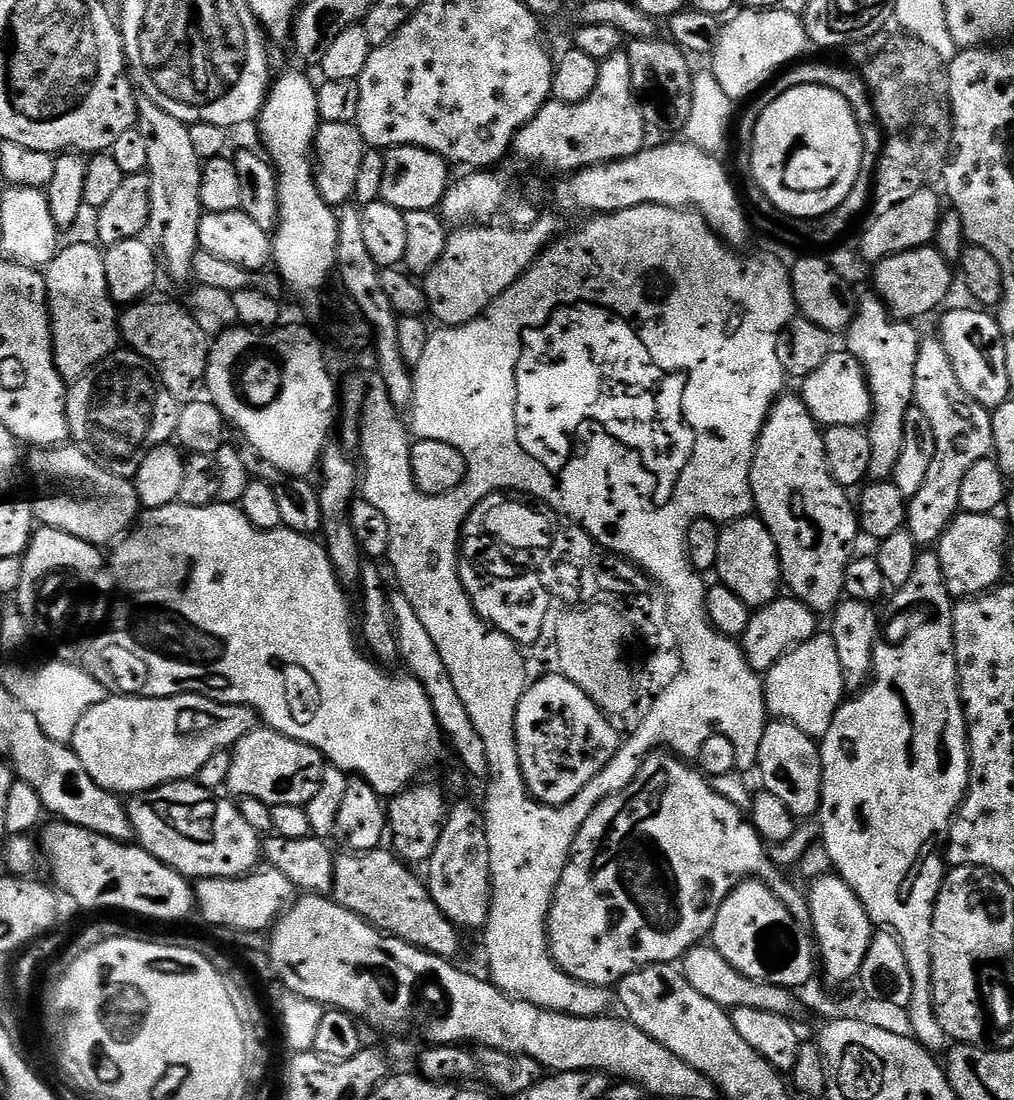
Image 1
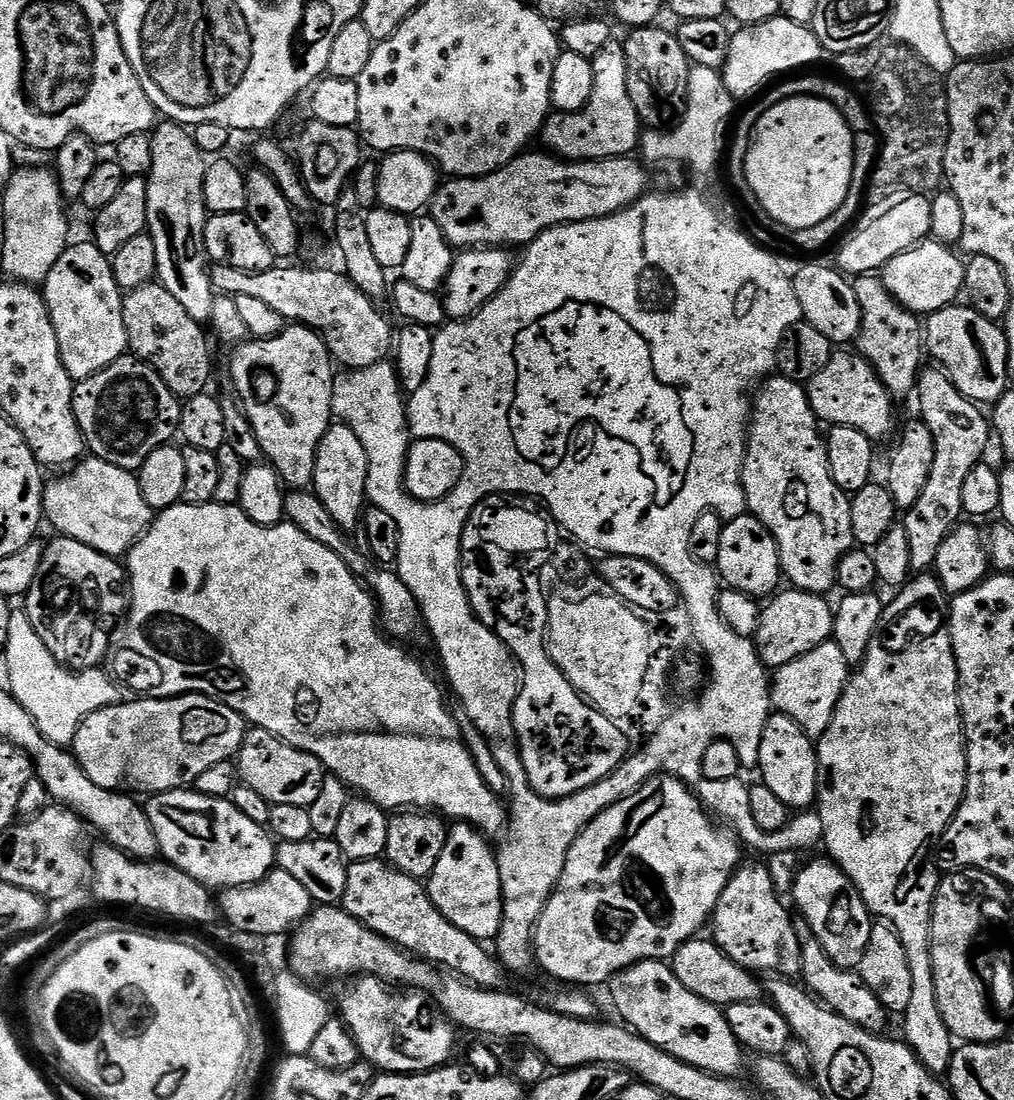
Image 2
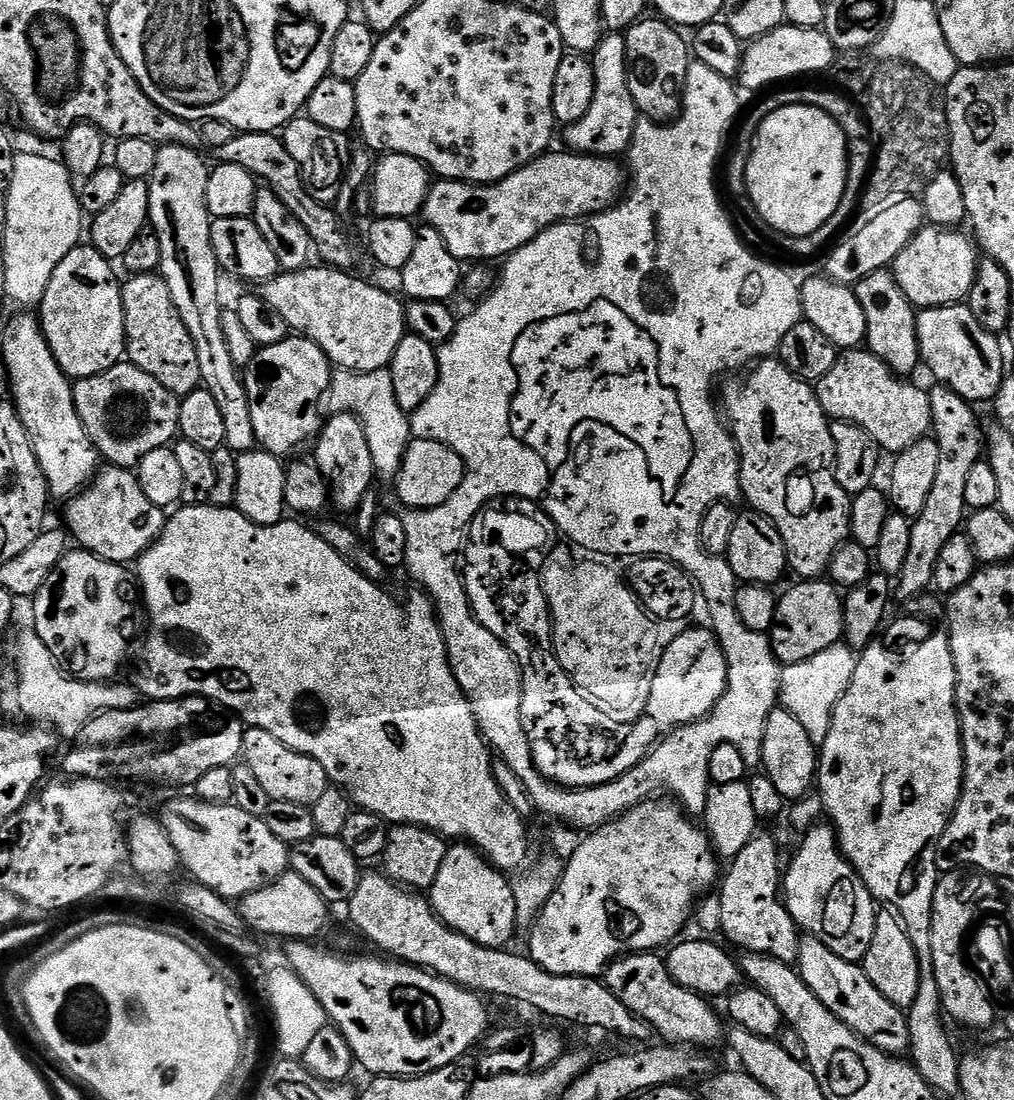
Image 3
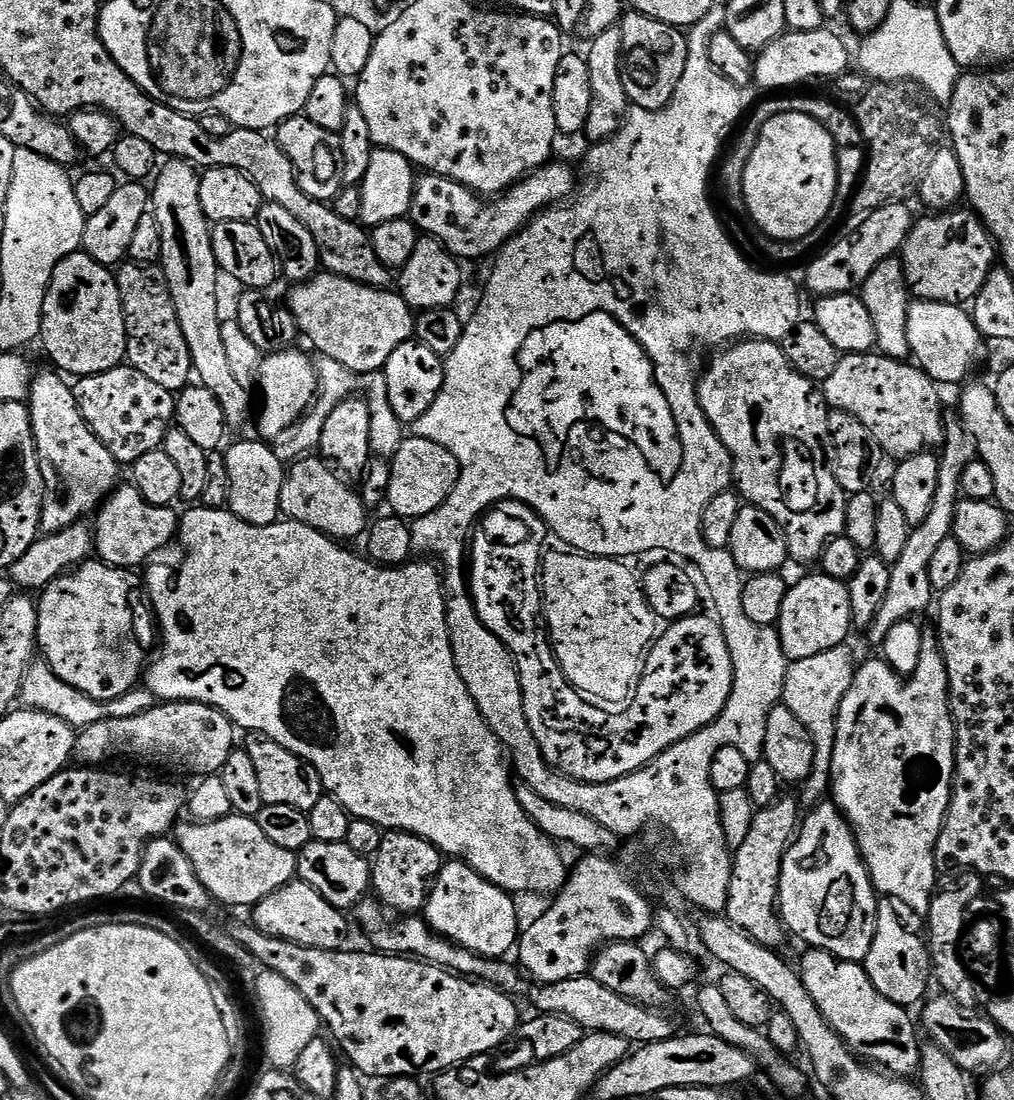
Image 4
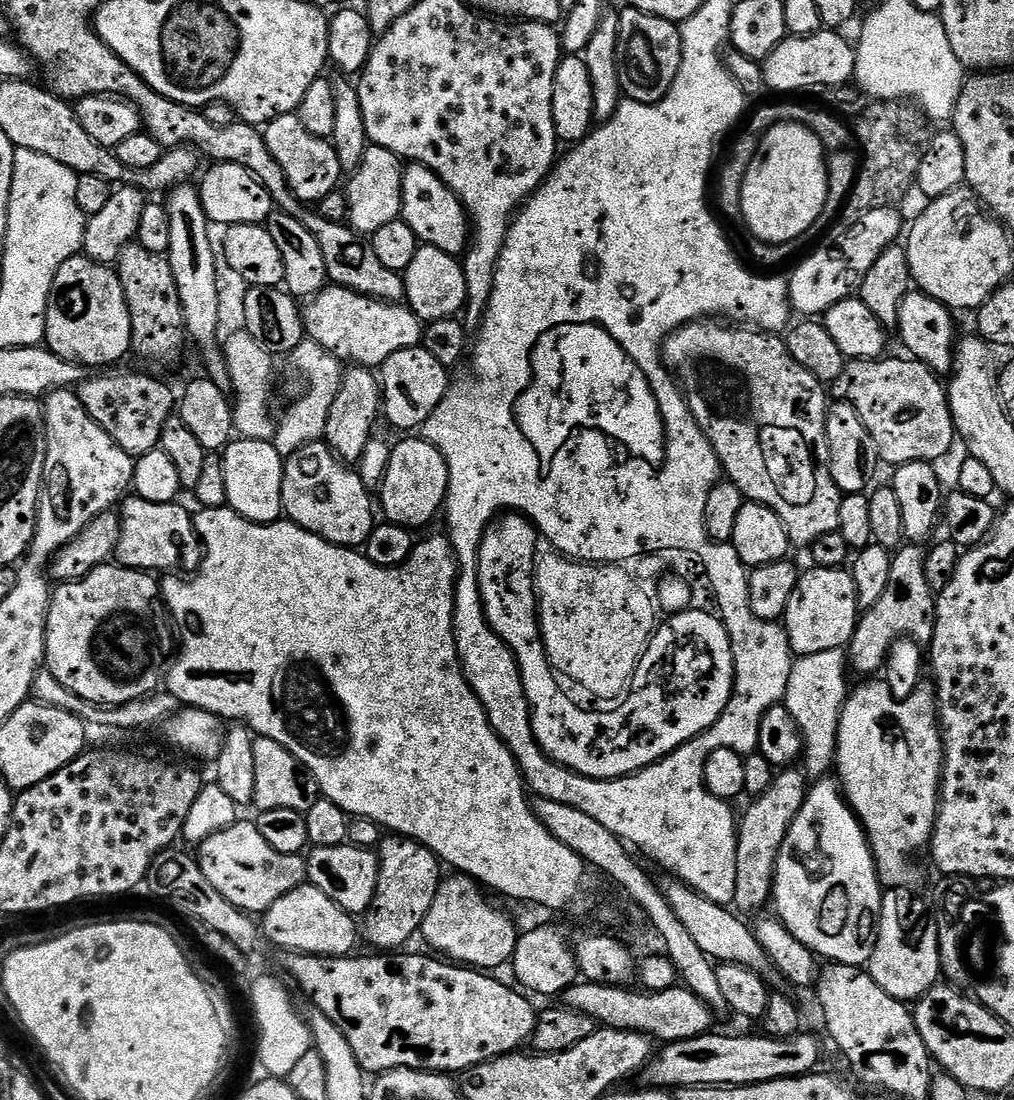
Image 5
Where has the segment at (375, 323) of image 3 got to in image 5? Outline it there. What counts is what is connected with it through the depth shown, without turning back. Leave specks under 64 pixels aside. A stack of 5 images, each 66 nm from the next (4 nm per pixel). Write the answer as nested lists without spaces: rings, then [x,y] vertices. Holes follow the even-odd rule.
[[[326,286],[311,297],[303,305],[302,315],[307,339],[322,345],[341,362],[373,370],[379,369],[390,354],[398,354],[398,350],[421,347],[426,327],[407,303],[375,300],[339,286]]]

